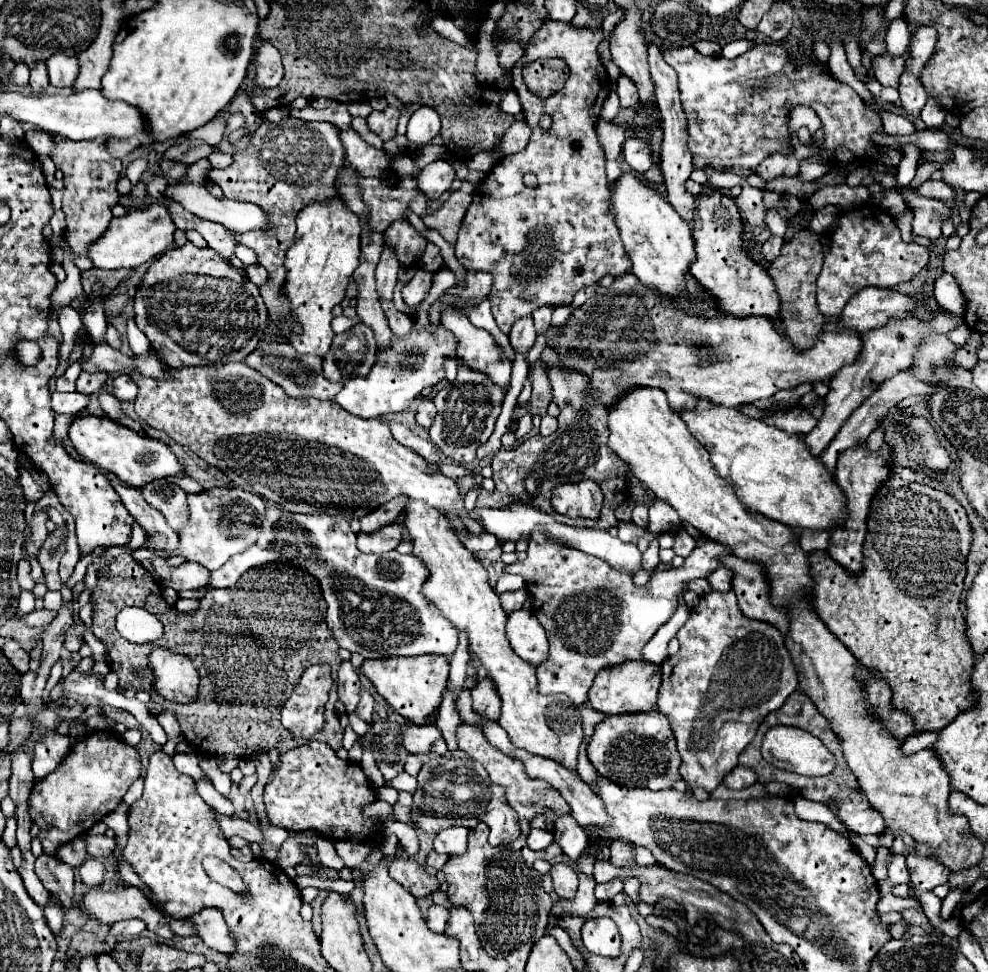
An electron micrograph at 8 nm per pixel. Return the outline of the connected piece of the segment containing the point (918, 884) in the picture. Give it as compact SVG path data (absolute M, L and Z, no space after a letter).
M911 837L903 839L907 841L907 867L909 867L909 875L911 875L911 883L917 891L933 891L937 885L943 885L949 881L951 871L939 863L937 859L925 859L915 855L915 843Z

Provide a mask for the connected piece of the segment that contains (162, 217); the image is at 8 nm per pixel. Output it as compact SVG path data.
M153 203L145 209L131 209L125 217L111 219L107 231L87 247L89 259L97 269L131 269L165 253L173 245L173 219L163 203Z

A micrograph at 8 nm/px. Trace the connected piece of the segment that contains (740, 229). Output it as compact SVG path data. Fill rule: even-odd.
M713 189L713 195L699 193L695 197L693 241L697 259L691 263L689 271L705 289L711 291L711 295L717 295L717 299L721 299L721 311L735 317L769 315L779 321L779 297L775 293L773 279L769 277L767 269L753 259L745 241L743 219L729 195Z

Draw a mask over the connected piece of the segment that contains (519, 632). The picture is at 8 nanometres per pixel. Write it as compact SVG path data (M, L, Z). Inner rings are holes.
M519 609L509 615L507 637L513 645L513 651L527 663L539 667L543 661L547 661L549 641L545 637L545 629L531 611Z

